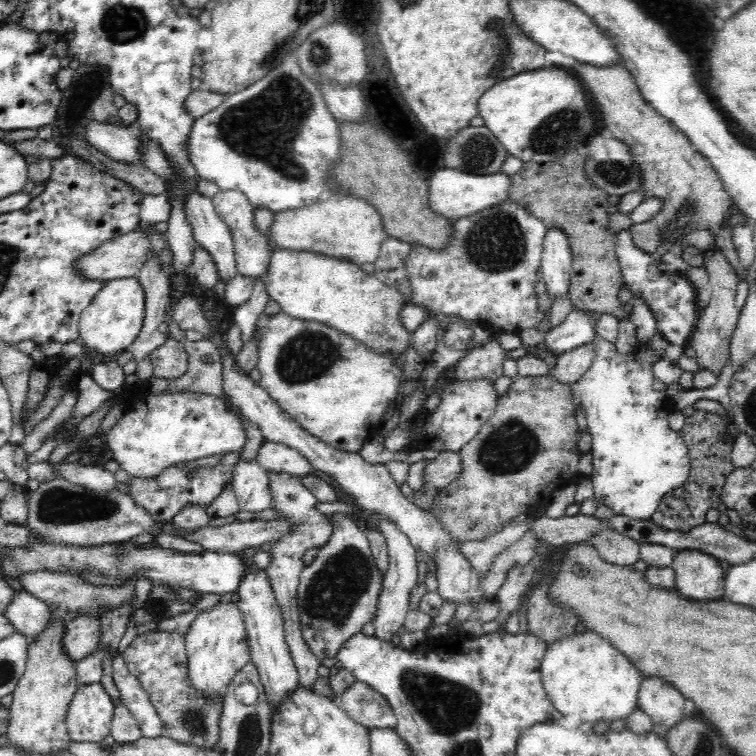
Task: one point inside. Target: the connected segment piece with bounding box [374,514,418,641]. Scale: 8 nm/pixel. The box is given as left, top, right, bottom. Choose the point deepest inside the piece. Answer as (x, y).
(400, 578)

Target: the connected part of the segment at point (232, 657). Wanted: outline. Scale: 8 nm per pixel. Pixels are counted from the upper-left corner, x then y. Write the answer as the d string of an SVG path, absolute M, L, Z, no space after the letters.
M218 603L196 615L185 635L190 681L203 693L225 693L232 677L250 661L247 630L239 605Z

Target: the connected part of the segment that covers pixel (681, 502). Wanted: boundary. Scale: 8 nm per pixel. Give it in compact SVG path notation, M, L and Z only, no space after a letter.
M696 409L693 414L685 418L680 431L688 447L690 457L690 472L688 478L681 485L680 490L666 494L660 502L651 522L664 531L689 532L692 528L705 524L706 514L710 508L718 508L722 500L720 494L725 486L726 477L735 469L731 463L731 452L734 440L726 432L726 422L718 414Z

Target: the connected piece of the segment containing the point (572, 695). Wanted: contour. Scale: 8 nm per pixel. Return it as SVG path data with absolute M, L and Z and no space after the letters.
M592 630L558 638L547 646L540 672L543 689L558 712L580 714L585 722L626 720L638 708L642 676L632 662Z

